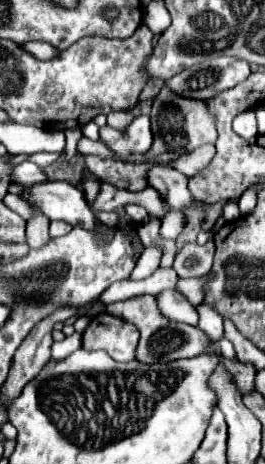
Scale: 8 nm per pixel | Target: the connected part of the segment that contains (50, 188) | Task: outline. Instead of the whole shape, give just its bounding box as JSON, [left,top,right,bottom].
[23,180,115,246]

